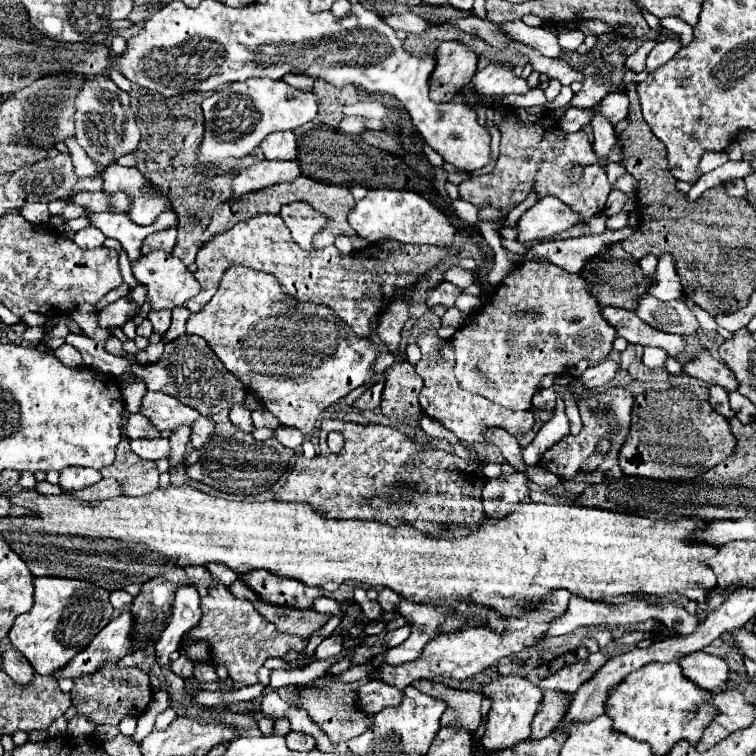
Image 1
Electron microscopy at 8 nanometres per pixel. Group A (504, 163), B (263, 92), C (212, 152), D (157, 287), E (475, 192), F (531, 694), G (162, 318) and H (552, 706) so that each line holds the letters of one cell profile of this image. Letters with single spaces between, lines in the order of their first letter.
A E
B C
D
F
G
H

